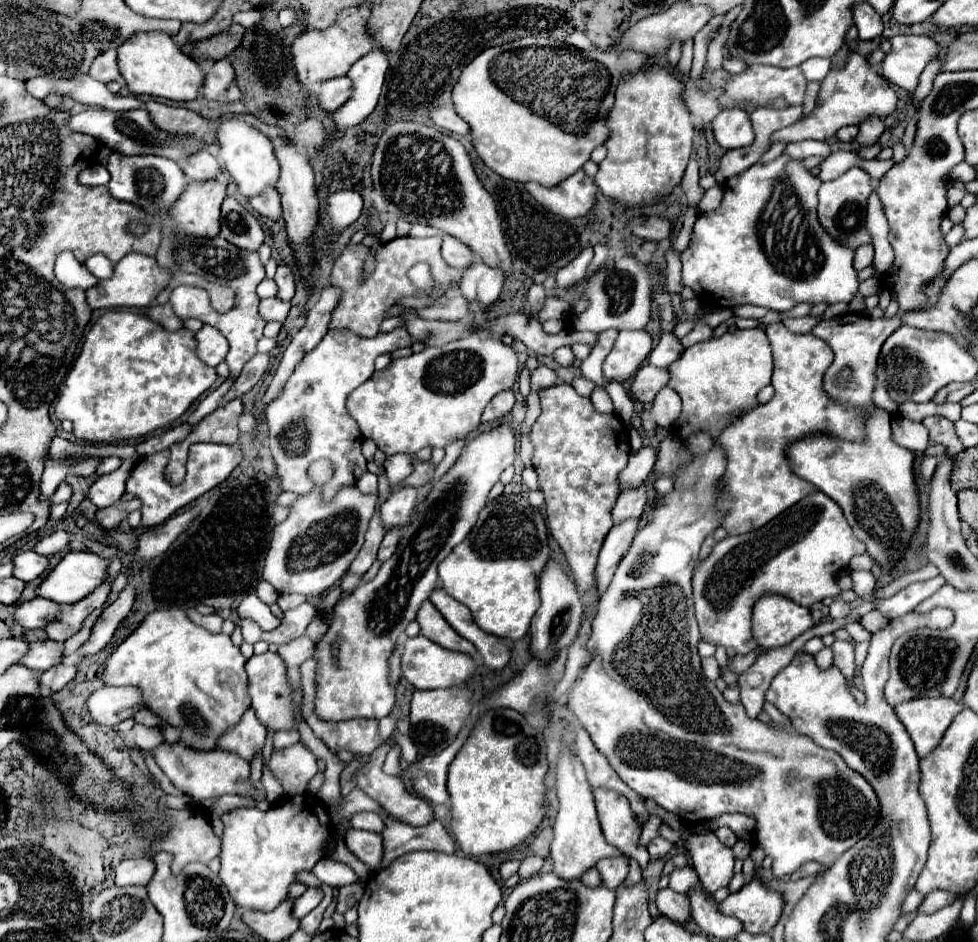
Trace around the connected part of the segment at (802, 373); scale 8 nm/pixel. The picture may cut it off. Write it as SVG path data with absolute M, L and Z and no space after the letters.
M769 324L765 334L773 348L775 394L767 404L757 406L757 408L749 410L747 414L743 414L741 418L737 418L735 422L731 422L717 438L717 442L721 444L721 450L725 452L727 468L721 478L721 496L717 496L715 508L721 514L721 528L725 528L725 532L729 536L747 534L749 530L757 530L757 528L765 526L769 520L773 520L783 510L787 510L789 506L799 502L803 496L807 496L815 490L815 486L811 486L809 482L795 476L785 460L785 446L791 440L797 440L809 432L827 432L833 436L841 436L845 440L863 440L863 418L855 410L847 410L847 408L839 406L837 402L829 400L821 388L823 374L829 368L829 364L833 362L831 348L825 342L821 342L819 338L813 338L811 334L801 334L801 336L791 334L783 324Z

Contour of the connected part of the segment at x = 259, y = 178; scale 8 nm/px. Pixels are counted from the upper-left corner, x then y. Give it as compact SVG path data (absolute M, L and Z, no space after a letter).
M243 116L223 118L217 126L215 140L219 146L219 162L235 180L243 196L257 196L263 192L263 188L275 186L279 176L279 166L273 154L273 142L265 134L261 134L257 128L247 124Z

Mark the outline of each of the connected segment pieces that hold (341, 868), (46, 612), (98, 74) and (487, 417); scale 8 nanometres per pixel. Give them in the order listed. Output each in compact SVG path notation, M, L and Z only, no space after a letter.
M321 858L317 868L313 868L313 874L329 886L345 886L345 884L359 882L357 874L347 864L333 858Z
M33 598L21 604L15 604L15 622L21 624L23 628L45 628L49 622L55 620L59 612L59 604L49 602L45 598Z
M111 48L111 50L105 50L103 54L99 54L93 64L91 64L91 70L89 74L101 82L111 82L111 80L117 80L119 78L119 70L117 70L117 52Z
M503 390L503 392L499 392L497 398L493 398L493 400L487 404L487 408L485 408L485 412L483 412L483 424L487 424L487 422L491 422L491 420L497 420L497 418L509 414L511 408L513 408L513 404L515 404L515 392L513 392L513 390Z

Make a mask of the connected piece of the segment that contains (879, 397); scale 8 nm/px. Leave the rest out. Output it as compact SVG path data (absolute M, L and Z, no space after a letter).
M877 386L875 388L875 392L873 392L873 402L879 406L879 408L883 408L883 410L887 410L889 414L897 414L897 402L893 402L891 398L889 398L889 394L887 394L887 390L883 388L883 386Z

